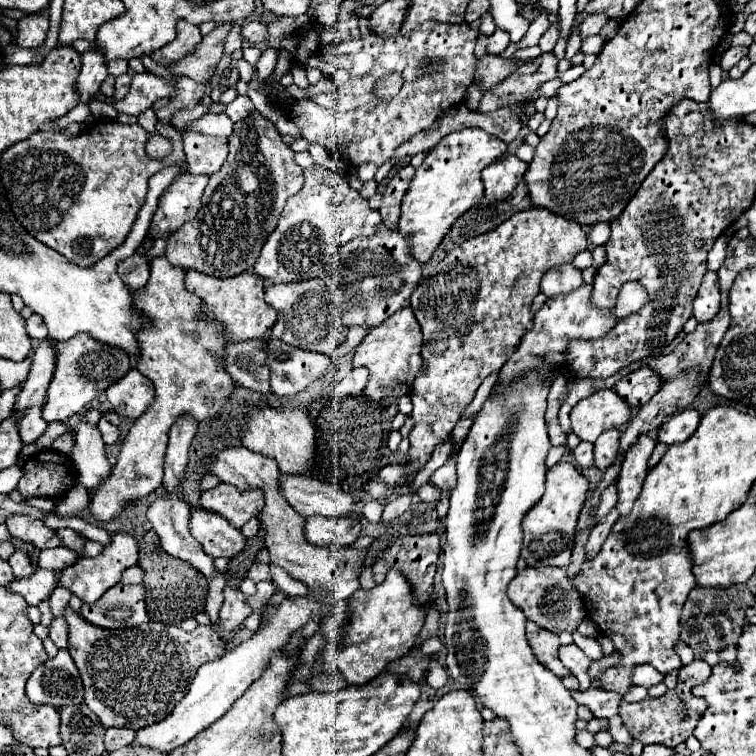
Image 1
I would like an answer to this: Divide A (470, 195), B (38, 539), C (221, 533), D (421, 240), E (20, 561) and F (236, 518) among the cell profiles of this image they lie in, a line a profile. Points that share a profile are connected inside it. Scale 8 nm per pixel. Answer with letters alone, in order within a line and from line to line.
A D
B
C
E
F

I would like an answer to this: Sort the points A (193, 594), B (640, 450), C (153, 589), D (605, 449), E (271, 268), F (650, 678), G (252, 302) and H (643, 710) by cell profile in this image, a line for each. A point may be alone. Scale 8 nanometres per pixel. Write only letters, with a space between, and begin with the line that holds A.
A C
B
D
E
F
G
H

